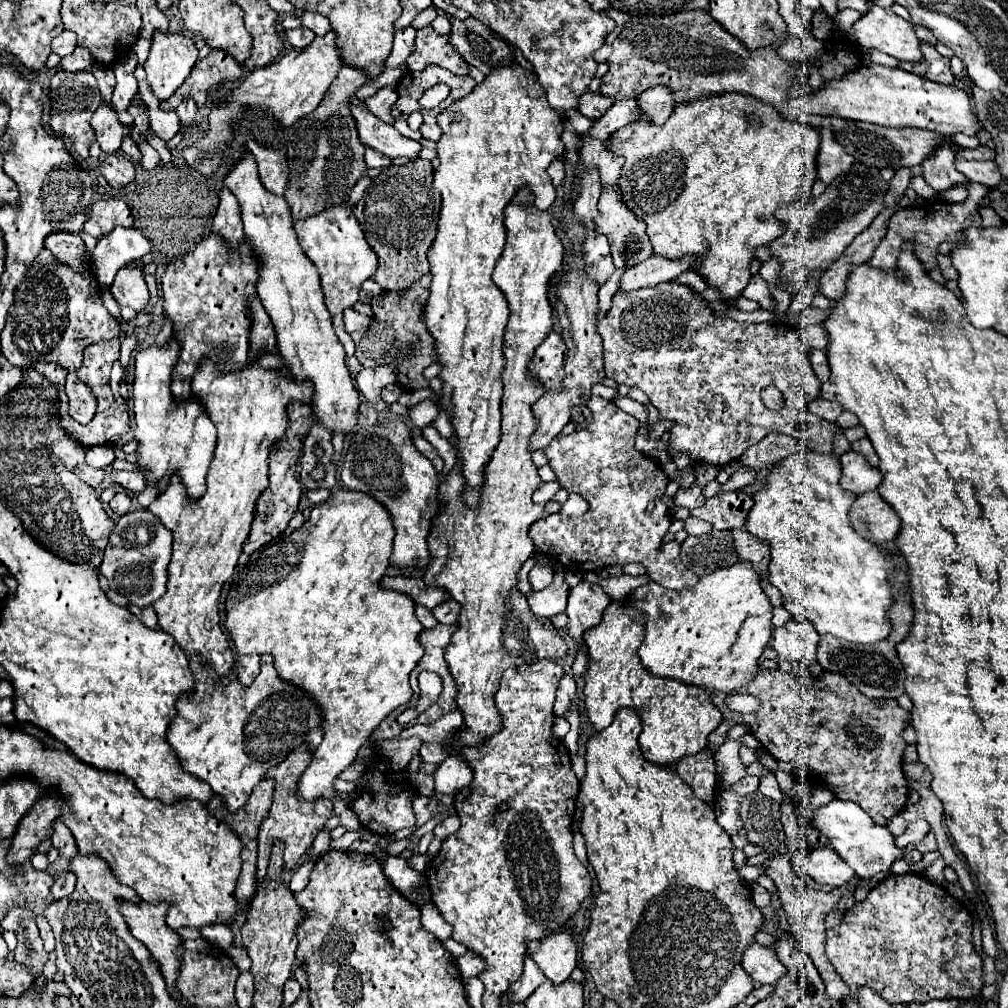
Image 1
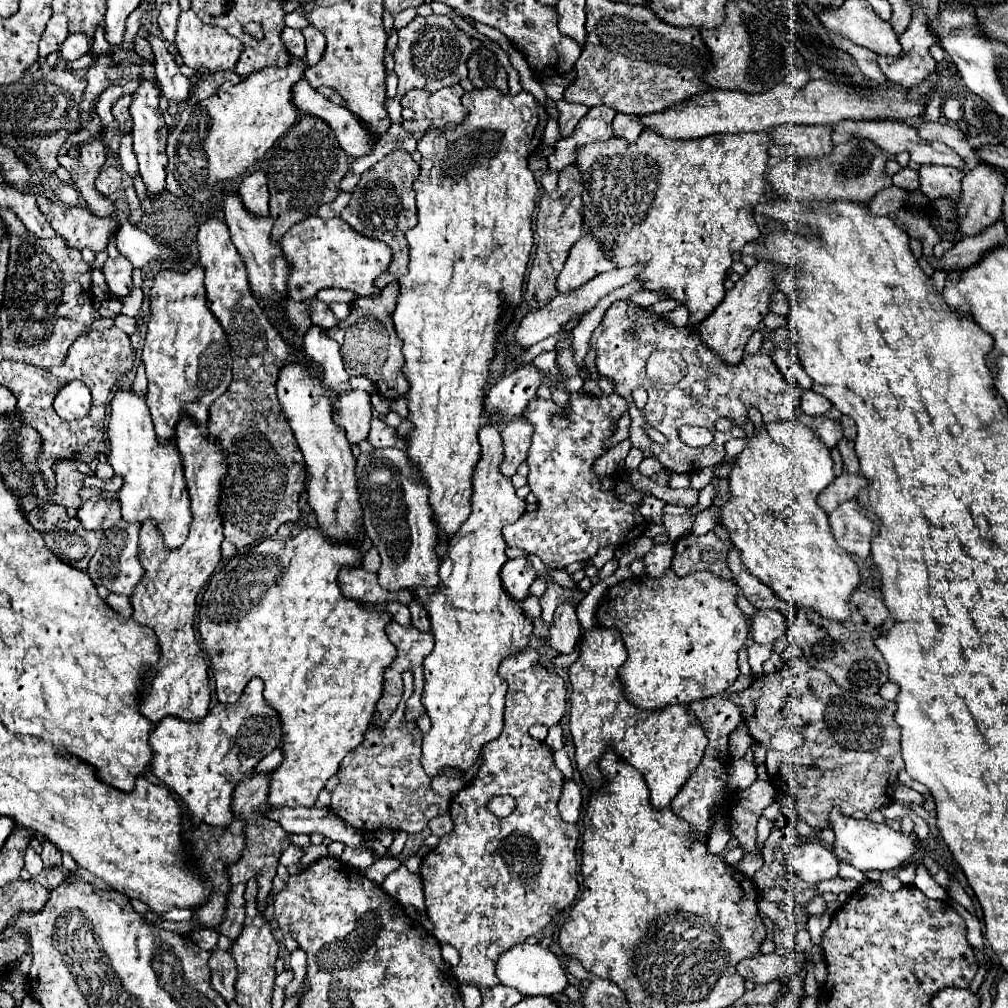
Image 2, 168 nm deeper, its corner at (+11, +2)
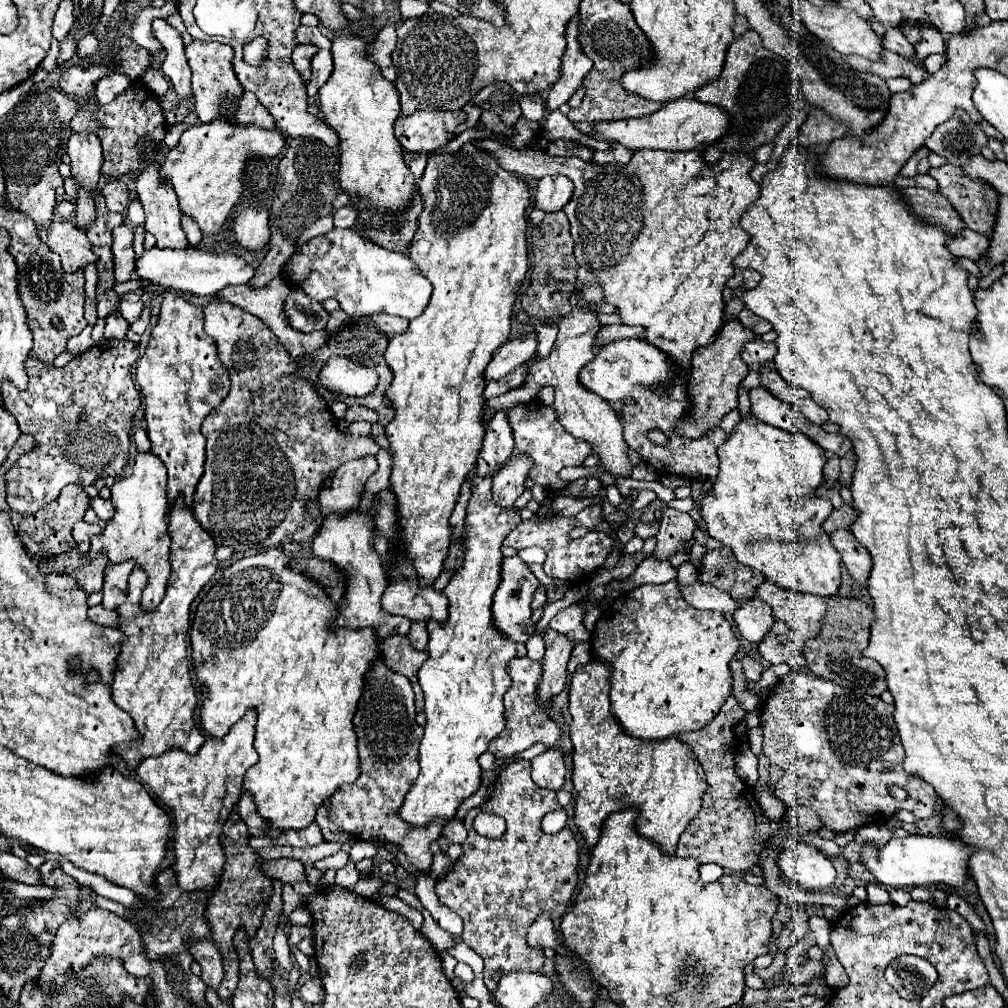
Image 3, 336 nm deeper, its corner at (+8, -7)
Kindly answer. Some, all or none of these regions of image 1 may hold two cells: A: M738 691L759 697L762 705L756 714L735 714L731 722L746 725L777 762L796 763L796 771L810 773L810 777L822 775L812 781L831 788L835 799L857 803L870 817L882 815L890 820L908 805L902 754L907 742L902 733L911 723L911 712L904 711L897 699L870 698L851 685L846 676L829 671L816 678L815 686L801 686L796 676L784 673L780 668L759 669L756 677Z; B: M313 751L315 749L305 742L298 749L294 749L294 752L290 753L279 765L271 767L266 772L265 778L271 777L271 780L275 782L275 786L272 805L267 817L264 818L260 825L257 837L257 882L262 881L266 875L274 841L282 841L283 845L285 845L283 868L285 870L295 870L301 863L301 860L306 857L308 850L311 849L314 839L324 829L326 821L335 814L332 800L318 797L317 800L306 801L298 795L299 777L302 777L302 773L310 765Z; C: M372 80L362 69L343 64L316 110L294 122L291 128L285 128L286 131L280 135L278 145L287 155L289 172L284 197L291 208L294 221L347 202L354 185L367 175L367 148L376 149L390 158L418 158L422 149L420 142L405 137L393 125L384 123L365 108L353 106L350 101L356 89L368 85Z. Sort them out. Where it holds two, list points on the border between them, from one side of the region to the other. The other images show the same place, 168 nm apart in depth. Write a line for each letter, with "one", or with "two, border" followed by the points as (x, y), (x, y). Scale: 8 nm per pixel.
A: one
B: one
C: two, border (352, 105), (350, 107), (350, 114), (356, 125), (358, 139), (366, 148)

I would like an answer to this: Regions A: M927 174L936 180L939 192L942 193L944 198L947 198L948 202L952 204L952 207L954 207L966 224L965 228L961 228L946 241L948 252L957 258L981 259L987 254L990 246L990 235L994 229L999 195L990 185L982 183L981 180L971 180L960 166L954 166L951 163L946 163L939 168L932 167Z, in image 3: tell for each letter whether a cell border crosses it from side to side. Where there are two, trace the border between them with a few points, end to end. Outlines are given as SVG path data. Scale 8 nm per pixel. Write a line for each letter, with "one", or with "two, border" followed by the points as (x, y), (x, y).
A: two, border (966, 227), (984, 232), (989, 236)

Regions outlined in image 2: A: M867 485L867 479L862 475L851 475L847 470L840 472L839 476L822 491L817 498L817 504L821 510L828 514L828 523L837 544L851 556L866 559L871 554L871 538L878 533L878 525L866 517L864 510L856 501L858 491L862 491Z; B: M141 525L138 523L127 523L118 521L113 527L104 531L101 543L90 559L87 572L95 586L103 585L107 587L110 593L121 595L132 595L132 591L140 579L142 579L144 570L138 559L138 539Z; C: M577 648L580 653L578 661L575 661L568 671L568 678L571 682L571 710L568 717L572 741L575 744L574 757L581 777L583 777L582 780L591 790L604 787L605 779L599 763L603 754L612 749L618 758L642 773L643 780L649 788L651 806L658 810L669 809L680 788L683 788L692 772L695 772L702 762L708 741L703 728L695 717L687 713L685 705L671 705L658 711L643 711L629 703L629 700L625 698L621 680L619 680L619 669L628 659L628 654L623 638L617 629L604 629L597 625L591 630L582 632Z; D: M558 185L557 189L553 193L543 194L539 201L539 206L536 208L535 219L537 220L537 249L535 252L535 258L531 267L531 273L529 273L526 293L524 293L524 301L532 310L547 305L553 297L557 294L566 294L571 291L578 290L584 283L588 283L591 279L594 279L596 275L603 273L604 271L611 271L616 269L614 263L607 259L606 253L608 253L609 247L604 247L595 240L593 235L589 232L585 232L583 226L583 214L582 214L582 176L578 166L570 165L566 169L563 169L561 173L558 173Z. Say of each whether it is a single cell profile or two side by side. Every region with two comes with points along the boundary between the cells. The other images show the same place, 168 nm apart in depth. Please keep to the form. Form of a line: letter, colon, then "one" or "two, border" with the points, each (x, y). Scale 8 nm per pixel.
A: two, border (855, 498), (845, 500), (828, 514)
B: one
C: one
D: two, border (585, 232), (570, 248), (566, 261), (558, 273), (555, 282), (555, 288), (558, 293)

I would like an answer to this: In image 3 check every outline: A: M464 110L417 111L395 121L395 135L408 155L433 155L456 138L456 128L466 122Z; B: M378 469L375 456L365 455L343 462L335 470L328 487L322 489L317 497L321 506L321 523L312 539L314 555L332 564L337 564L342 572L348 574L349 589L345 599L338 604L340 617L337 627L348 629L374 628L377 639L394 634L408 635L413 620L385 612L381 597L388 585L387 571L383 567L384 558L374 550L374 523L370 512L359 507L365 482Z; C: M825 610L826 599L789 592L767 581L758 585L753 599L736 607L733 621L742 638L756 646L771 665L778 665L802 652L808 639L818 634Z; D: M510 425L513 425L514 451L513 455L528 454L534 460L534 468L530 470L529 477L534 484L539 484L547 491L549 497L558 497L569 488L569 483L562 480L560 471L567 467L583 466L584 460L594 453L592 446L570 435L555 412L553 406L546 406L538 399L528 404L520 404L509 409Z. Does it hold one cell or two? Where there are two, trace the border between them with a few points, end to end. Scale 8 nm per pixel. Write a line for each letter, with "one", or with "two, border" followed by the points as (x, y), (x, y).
A: one
B: two, border (358, 507), (345, 512), (332, 512), (322, 516)
C: two, border (754, 598), (761, 599), (769, 607), (774, 619), (773, 625), (756, 646)
D: one

